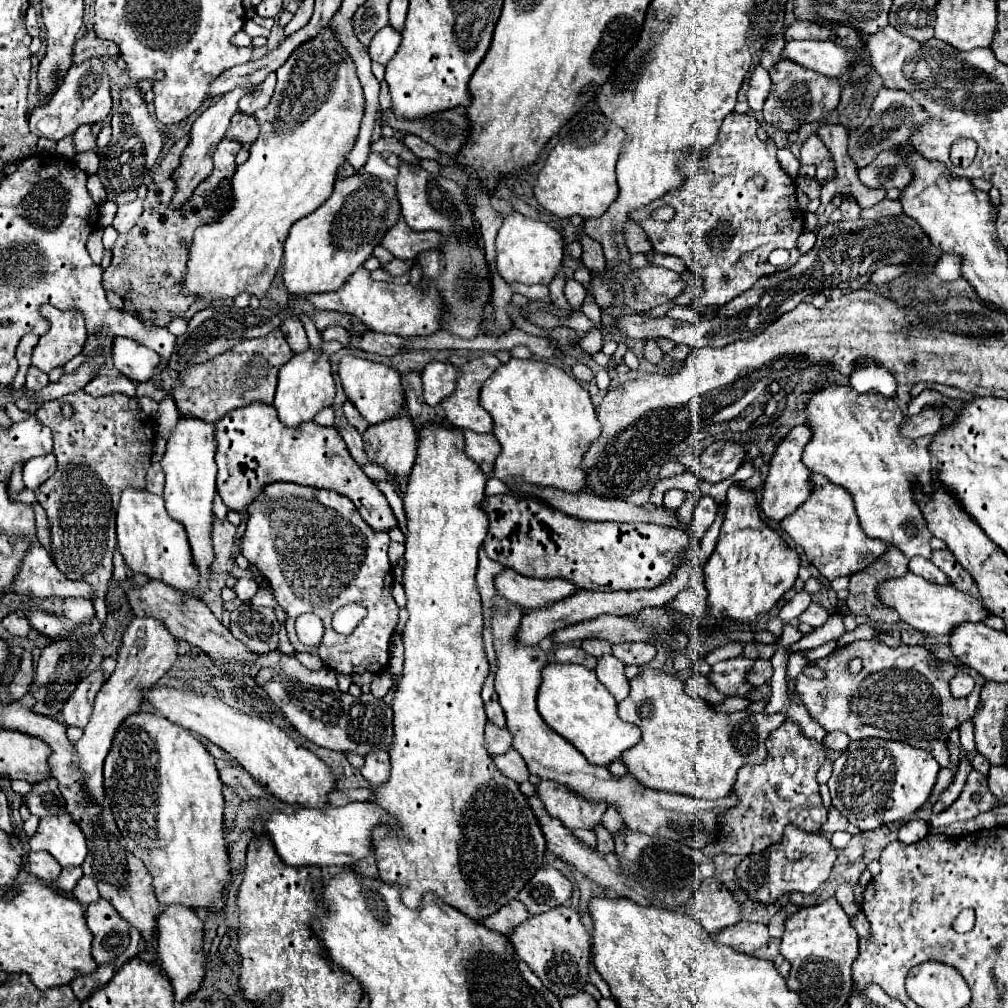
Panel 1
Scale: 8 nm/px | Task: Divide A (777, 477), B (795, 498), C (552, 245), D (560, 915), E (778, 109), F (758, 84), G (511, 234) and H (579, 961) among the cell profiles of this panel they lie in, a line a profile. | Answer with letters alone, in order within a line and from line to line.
A B
C G
D H
E
F

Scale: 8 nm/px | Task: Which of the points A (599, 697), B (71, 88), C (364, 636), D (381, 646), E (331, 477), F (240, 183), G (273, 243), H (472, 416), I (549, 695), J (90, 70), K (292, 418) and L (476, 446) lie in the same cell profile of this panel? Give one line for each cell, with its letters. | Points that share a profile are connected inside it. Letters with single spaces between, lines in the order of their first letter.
A I
B J
C D
E
F G
H
K
L

